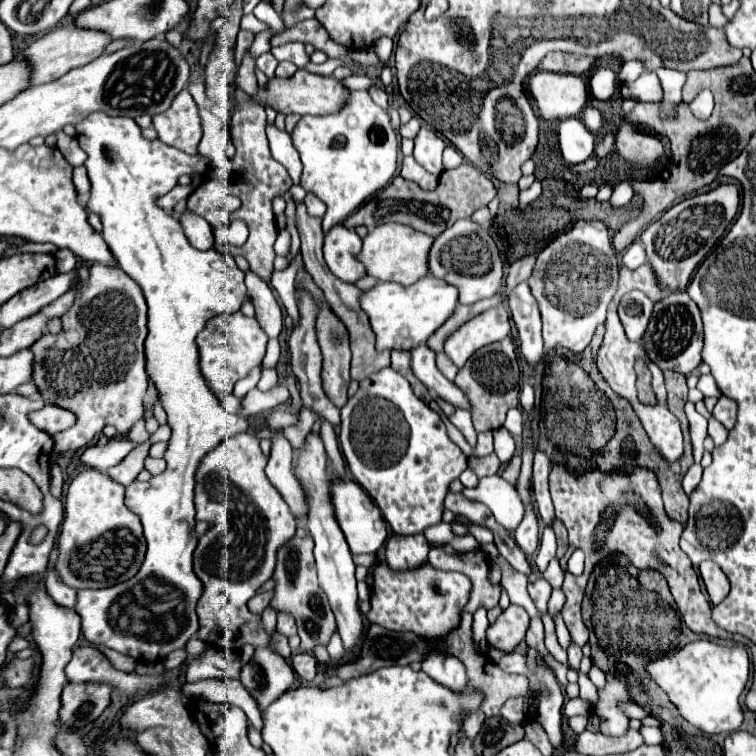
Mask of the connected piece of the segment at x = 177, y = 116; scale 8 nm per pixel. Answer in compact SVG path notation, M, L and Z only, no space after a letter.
M184 89L170 105L168 111L154 115L154 129L162 143L176 147L188 155L198 153L202 139L202 121L198 105L194 103L188 89Z

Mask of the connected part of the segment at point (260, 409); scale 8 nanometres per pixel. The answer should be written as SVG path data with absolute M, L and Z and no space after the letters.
M278 385L272 391L262 393L260 389L252 389L246 397L244 397L244 409L252 415L266 415L270 413L274 407L286 403L290 399L290 391L286 385Z

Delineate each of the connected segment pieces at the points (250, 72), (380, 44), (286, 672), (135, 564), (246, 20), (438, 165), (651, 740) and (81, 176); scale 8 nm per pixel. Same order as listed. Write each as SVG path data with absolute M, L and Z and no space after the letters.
M246 49L244 57L242 57L242 65L240 65L240 69L238 69L238 85L240 85L242 89L246 89L248 93L254 93L256 83L258 83L254 71L256 71L256 59L254 59L254 55Z
M382 37L382 39L376 41L374 51L376 51L376 55L378 55L378 59L380 59L382 63L386 63L386 61L390 59L392 47L394 47L394 43L392 43L392 39L388 39L388 37Z
M256 649L254 659L242 667L240 681L258 701L260 709L266 709L278 699L294 681L294 671L284 657L268 649Z
M96 469L78 473L66 495L58 547L58 575L72 589L102 589L132 579L142 567L146 539L138 515L124 505L124 487Z
M244 15L240 27L242 27L242 29L250 29L250 31L254 31L254 33L260 33L260 31L266 29L266 25L264 25L262 21L258 21L254 15Z
M422 127L418 135L414 137L414 159L432 175L440 175L444 165L442 165L442 151L446 143L436 135L436 131Z
M640 727L640 733L644 737L644 743L648 743L648 745L660 745L662 743L662 733L658 727Z
M76 167L74 169L74 185L76 185L78 195L82 199L86 199L90 195L90 181L88 181L88 175L86 175L86 167Z

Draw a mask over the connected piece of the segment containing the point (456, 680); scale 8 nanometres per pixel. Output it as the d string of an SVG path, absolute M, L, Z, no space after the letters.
M432 651L422 661L422 671L454 693L462 693L462 689L466 689L466 671L456 657L446 657L442 653L438 655L438 651Z

